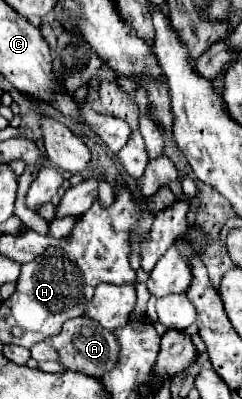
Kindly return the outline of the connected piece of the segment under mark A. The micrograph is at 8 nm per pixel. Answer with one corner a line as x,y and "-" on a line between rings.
86,314
64,322
60,334
48,338
46,344
54,346
60,352
60,362
68,370
84,372
92,378
100,378
104,372
112,370
116,360
118,360
118,350
120,350
120,346
116,342
116,336
110,330
102,328
98,322
92,322
92,318
88,318

